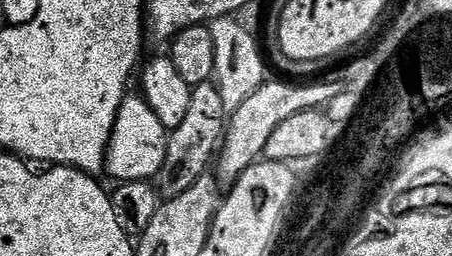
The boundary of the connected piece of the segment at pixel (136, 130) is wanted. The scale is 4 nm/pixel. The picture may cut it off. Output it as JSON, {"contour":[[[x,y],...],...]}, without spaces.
{"contour":[[[128,95],[123,98],[117,111],[111,142],[107,144],[106,176],[111,176],[115,183],[129,181],[148,181],[158,178],[167,154],[169,130],[153,115],[153,107],[145,103],[141,95]]]}

